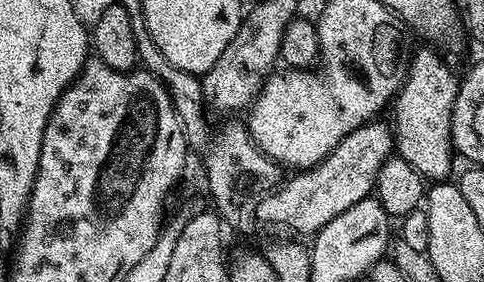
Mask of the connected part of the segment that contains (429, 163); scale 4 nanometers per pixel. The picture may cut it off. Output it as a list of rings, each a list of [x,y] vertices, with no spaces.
[[[432,46],[414,50],[409,72],[391,104],[393,142],[396,154],[426,181],[445,181],[453,171],[453,103],[457,99],[459,75],[456,75]]]

